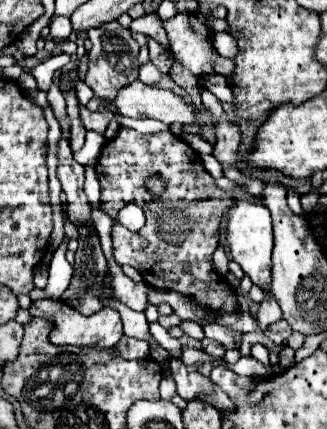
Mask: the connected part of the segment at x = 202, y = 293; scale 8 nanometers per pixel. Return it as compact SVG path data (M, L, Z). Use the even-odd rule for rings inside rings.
M121 126L117 136L103 146L103 152L99 156L95 172L97 172L99 184L101 184L101 210L105 214L109 214L113 220L117 220L117 214L125 204L139 204L143 208L143 212L147 214L147 224L139 232L131 232L125 226L121 226L119 222L113 224L111 238L113 238L115 262L119 266L129 264L129 266L137 268L141 272L145 284L149 284L151 288L179 292L179 294L191 298L199 308L205 308L205 310L215 312L215 314L235 314L237 312L235 288L231 288L227 284L227 280L223 280L223 276L219 276L217 272L215 272L215 280L211 278L213 252L215 252L217 242L219 242L219 224L221 224L223 212L229 204L215 204L215 206L213 204L201 204L201 202L223 202L223 200L227 200L225 194L229 194L229 192L223 192L221 188L217 188L213 176L203 168L201 156L187 142L183 142L179 136L171 134L169 130L159 132L159 134L139 134L133 128ZM149 176L161 176L163 178L163 182L165 182L163 194L157 196L145 188L145 178L149 178ZM191 214L199 214L199 220L191 220ZM183 264L189 264L189 270L185 270Z

